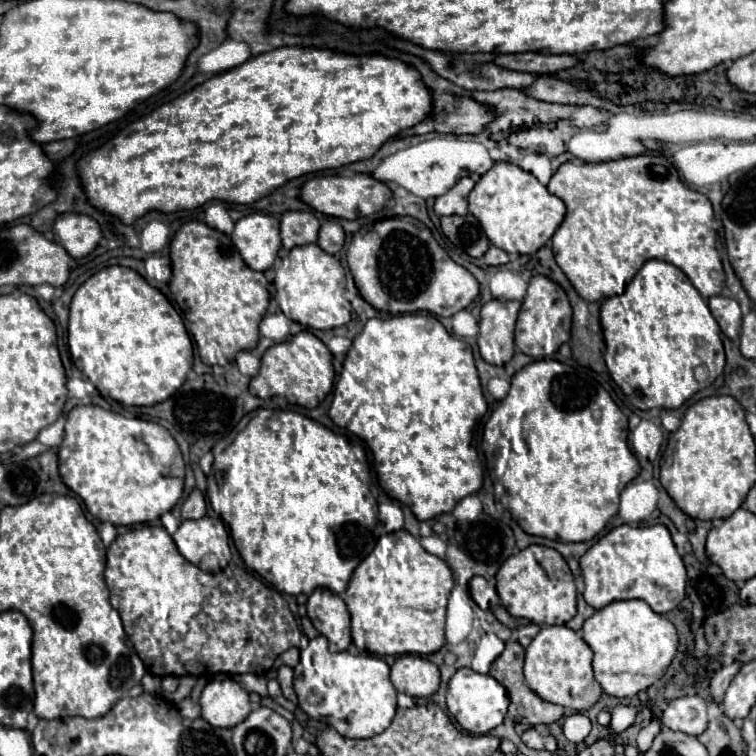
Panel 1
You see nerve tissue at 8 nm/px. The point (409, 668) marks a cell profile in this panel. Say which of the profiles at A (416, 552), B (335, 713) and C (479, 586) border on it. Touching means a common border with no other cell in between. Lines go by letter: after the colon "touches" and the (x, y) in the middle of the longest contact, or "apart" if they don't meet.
A: touches (410, 653)
B: touches (390, 680)
C: apart

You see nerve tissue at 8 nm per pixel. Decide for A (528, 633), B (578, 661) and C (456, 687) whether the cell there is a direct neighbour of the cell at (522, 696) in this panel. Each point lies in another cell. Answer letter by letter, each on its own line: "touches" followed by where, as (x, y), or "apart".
A: touches (519, 642)
B: touches (534, 691)
C: touches (504, 688)

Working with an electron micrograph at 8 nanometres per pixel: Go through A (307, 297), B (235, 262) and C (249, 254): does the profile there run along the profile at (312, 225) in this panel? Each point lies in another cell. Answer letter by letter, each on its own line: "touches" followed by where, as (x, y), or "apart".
A: touches (302, 245)
B: apart
C: touches (279, 232)

